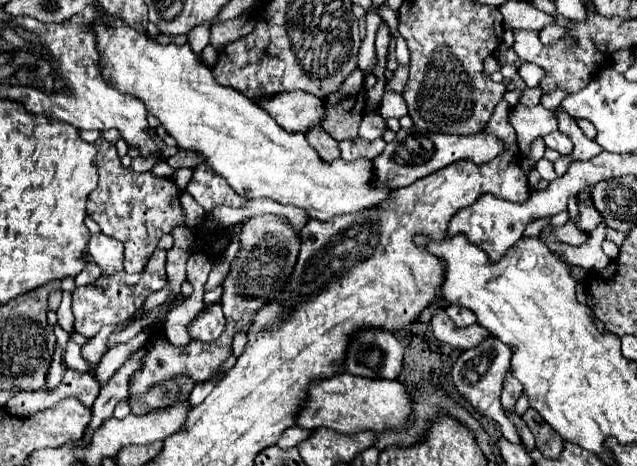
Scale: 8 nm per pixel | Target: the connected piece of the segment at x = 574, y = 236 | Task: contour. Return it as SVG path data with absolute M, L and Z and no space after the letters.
M563 224L563 226L553 226L553 236L565 244L571 244L571 246L579 246L587 240L587 234L581 234L573 224Z

